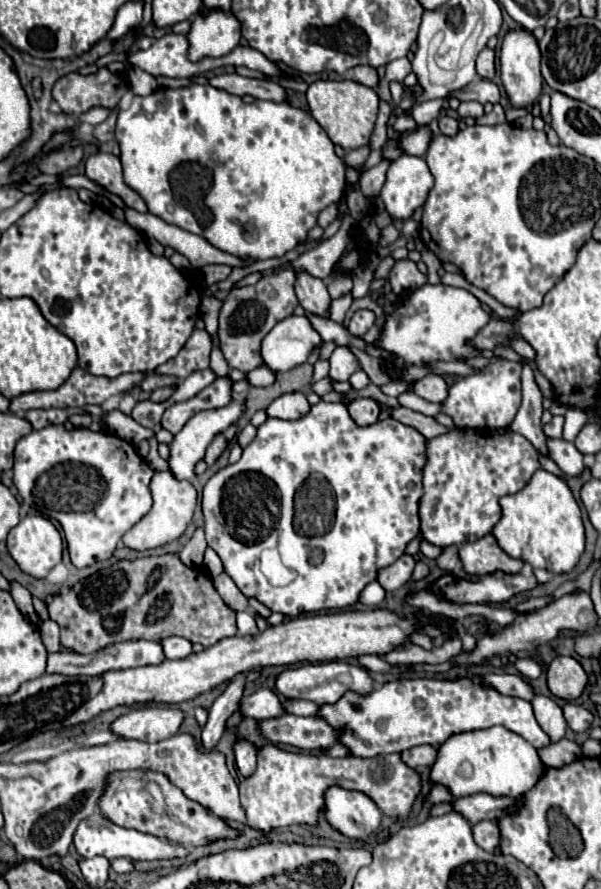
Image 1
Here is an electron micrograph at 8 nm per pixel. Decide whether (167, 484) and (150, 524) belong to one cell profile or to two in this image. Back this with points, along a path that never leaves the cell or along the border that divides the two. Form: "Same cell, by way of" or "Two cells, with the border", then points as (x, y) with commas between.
Same cell, by way of (166, 505)

